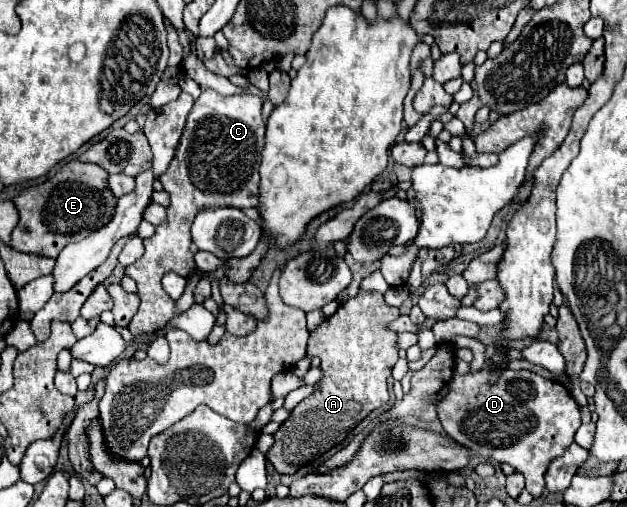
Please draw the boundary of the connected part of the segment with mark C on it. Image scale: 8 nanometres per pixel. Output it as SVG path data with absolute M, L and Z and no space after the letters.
M203 89L199 99L195 101L187 125L183 129L181 141L175 151L175 159L167 167L163 175L159 175L159 181L163 183L163 189L169 193L171 203L167 207L167 219L155 227L155 235L145 239L145 253L141 259L137 259L133 265L127 267L127 275L135 279L137 283L137 293L141 297L141 303L137 313L129 323L129 331L139 337L139 335L153 335L161 331L171 319L175 319L177 313L177 301L165 293L161 287L161 277L167 271L175 271L177 275L187 277L189 273L195 271L194 254L189 251L191 245L191 233L189 227L199 211L209 205L231 205L237 209L247 209L247 207L259 207L259 165L261 165L261 151L265 147L265 121L261 119L261 105L263 101L255 95L249 93L239 93L239 95L219 95L213 89Z

